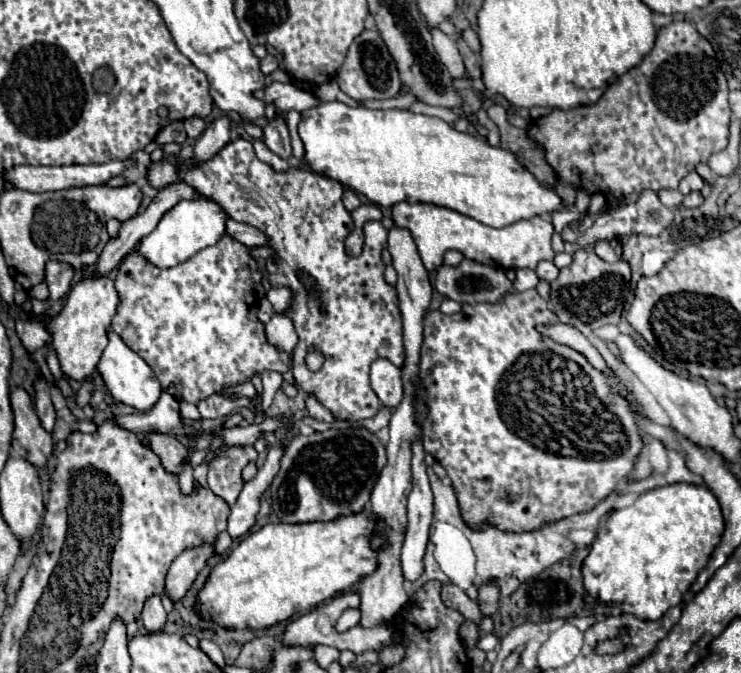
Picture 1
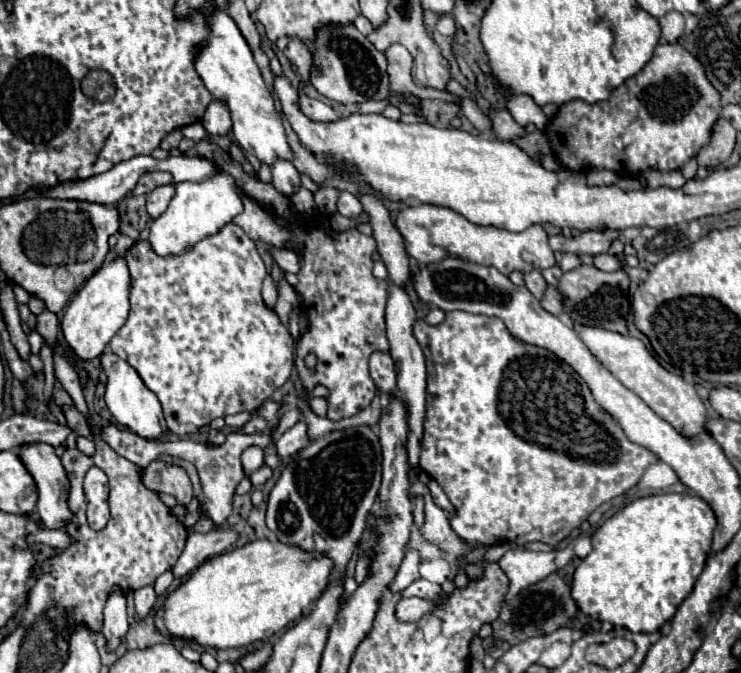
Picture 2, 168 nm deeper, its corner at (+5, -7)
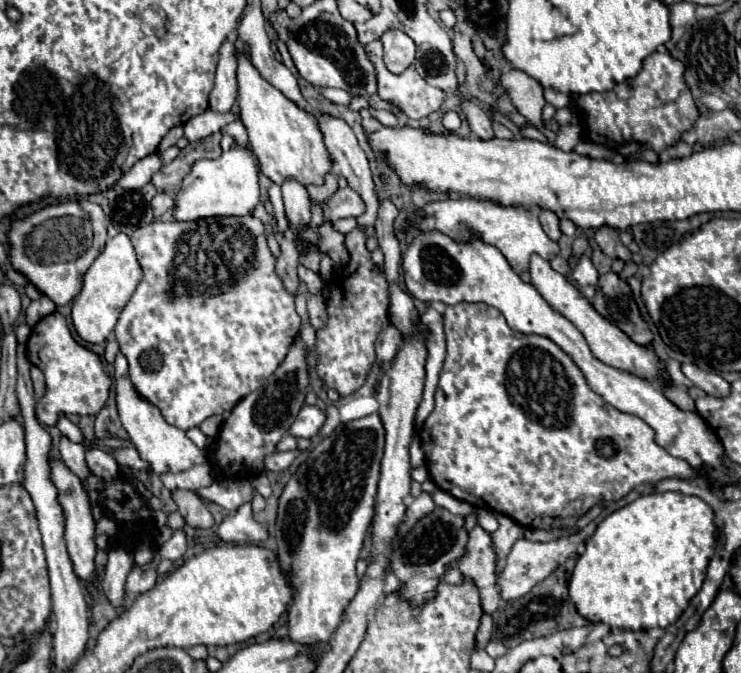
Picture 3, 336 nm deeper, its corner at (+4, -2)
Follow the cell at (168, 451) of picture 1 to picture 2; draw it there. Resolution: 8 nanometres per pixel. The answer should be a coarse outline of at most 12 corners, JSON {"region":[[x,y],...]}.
{"region":[[167,461],[149,463],[143,483],[189,505],[193,487],[185,469]]}

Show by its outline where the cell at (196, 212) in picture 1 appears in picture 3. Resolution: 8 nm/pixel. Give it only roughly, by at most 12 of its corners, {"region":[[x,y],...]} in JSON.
{"region":[[242,122],[234,146],[198,160],[174,220],[246,216],[260,202],[258,158]]}

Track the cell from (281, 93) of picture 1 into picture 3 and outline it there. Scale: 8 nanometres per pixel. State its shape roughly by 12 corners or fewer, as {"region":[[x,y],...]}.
{"region":[[320,116],[332,171],[366,202],[358,226],[374,226],[380,198],[368,158],[344,120]]}

